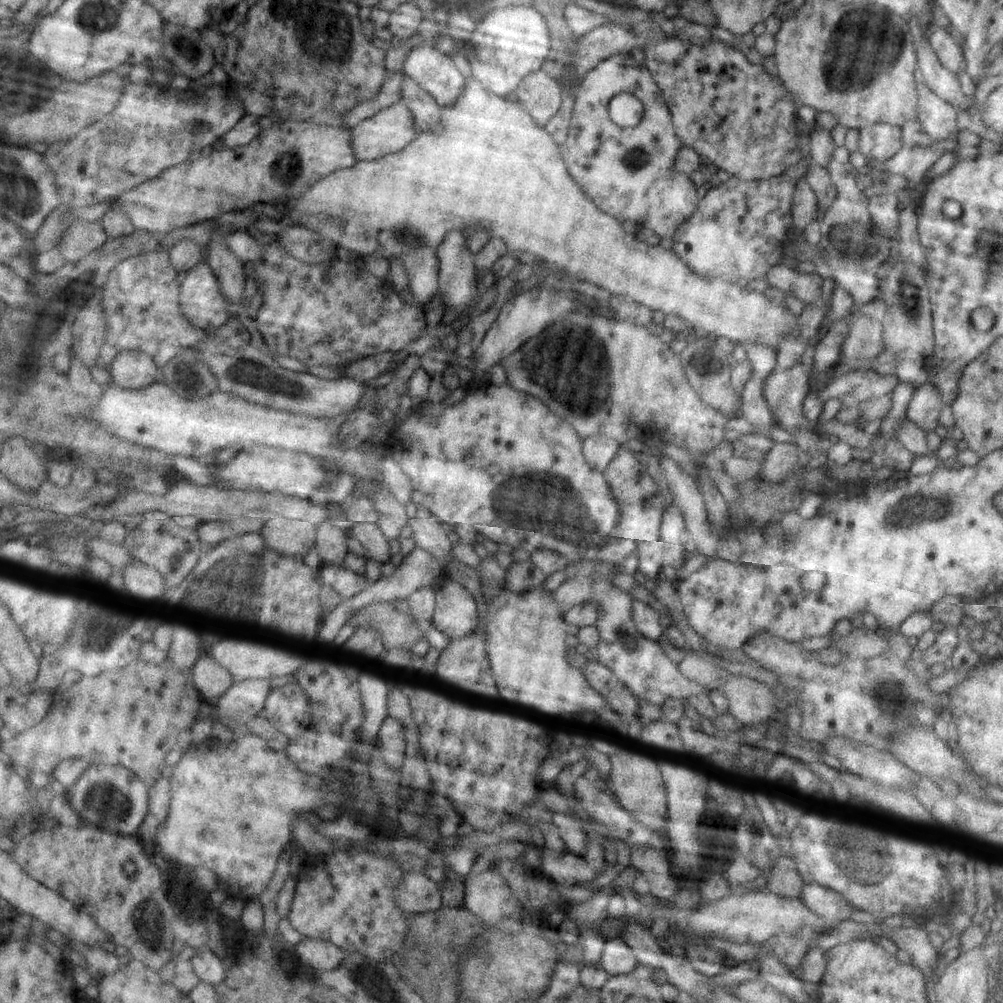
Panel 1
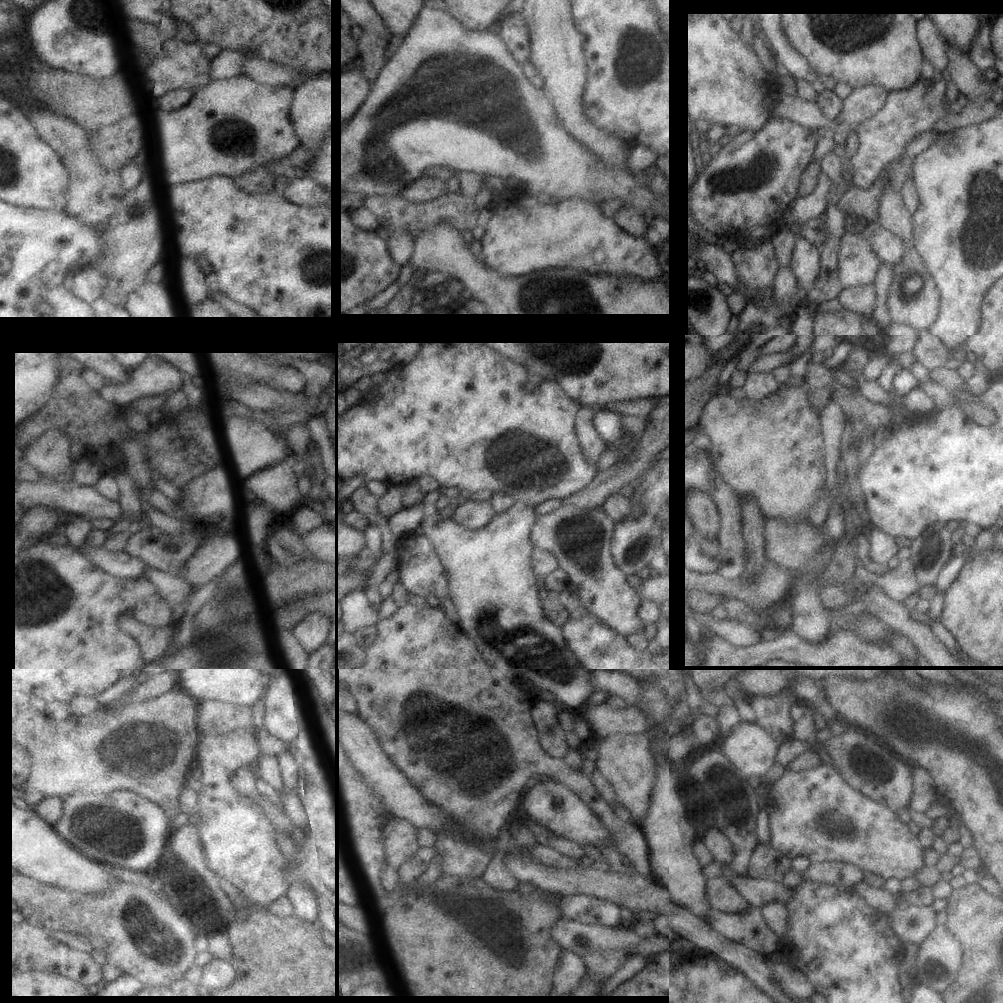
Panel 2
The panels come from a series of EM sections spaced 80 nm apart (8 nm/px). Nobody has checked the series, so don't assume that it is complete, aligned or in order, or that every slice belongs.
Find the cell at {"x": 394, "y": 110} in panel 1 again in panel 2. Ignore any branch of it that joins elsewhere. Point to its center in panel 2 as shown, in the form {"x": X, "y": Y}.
{"x": 322, "y": 101}

